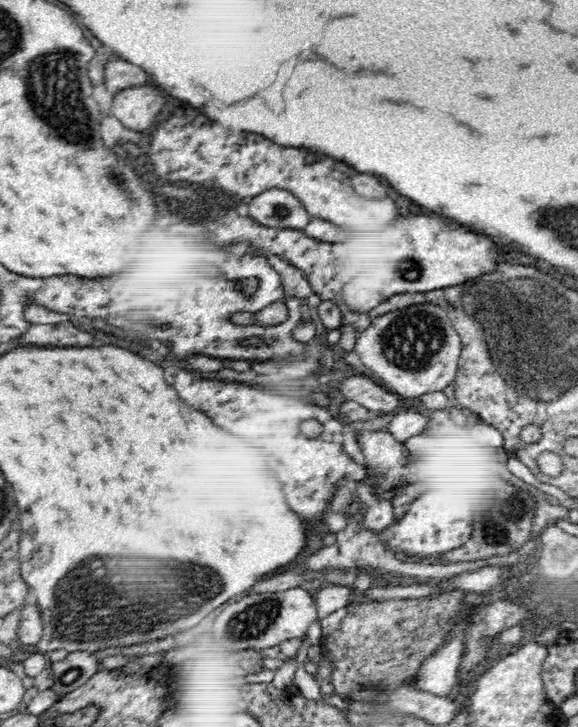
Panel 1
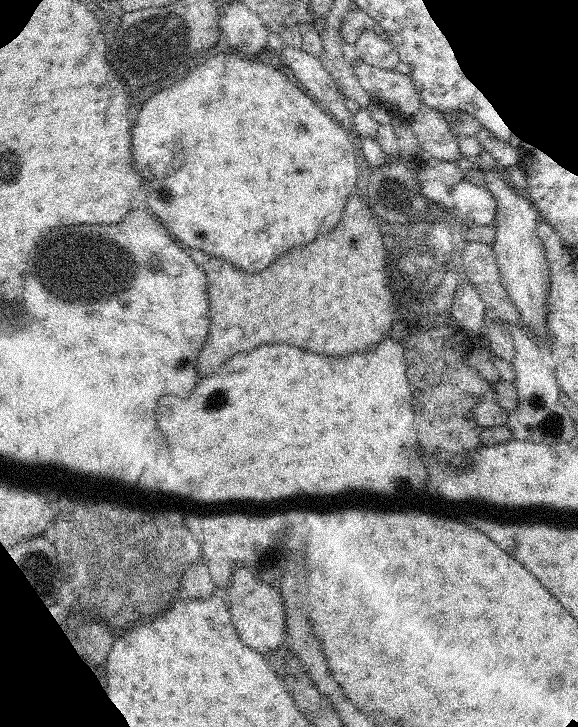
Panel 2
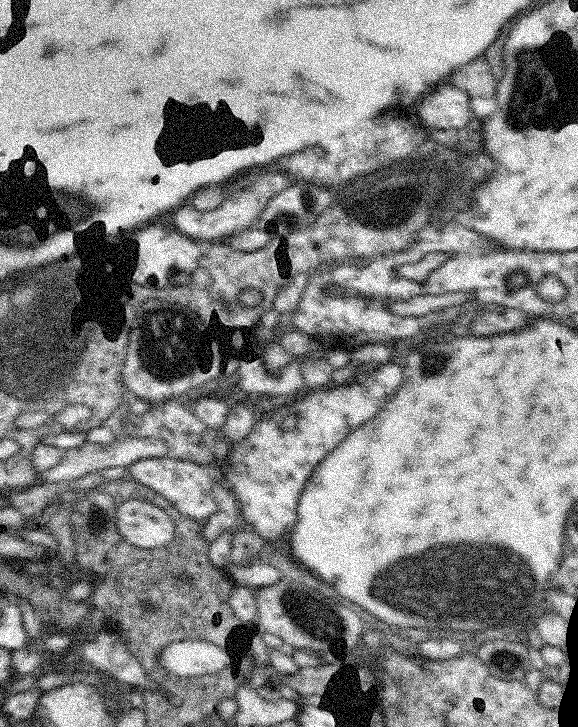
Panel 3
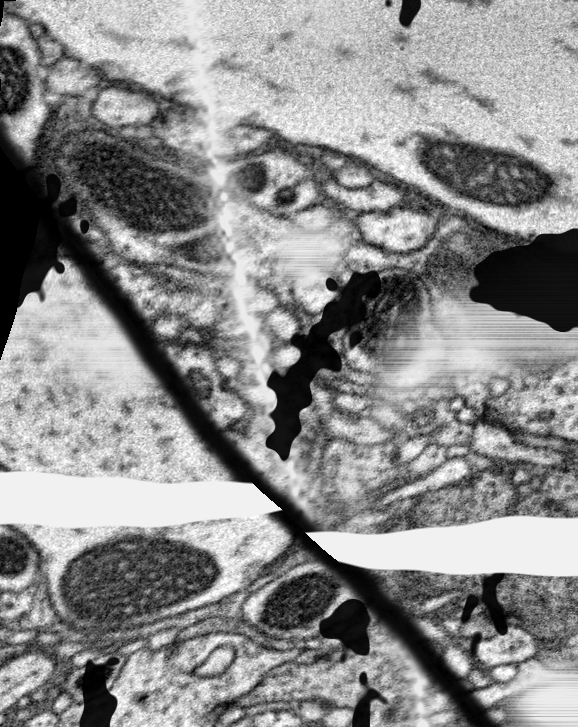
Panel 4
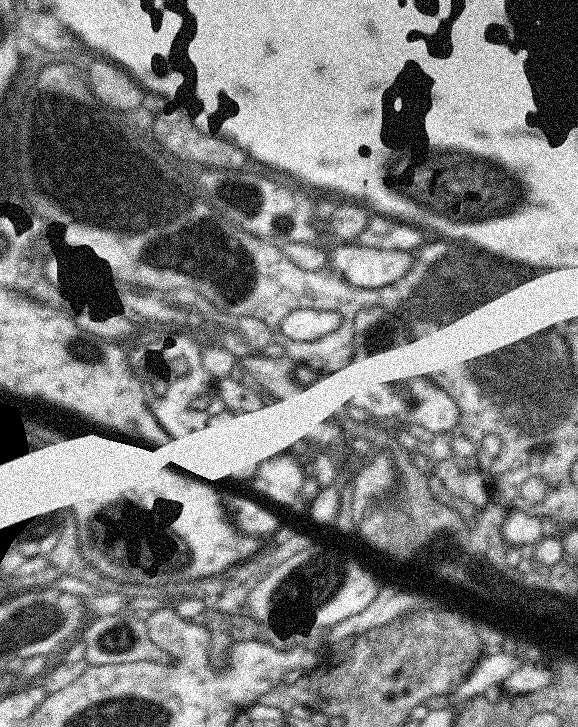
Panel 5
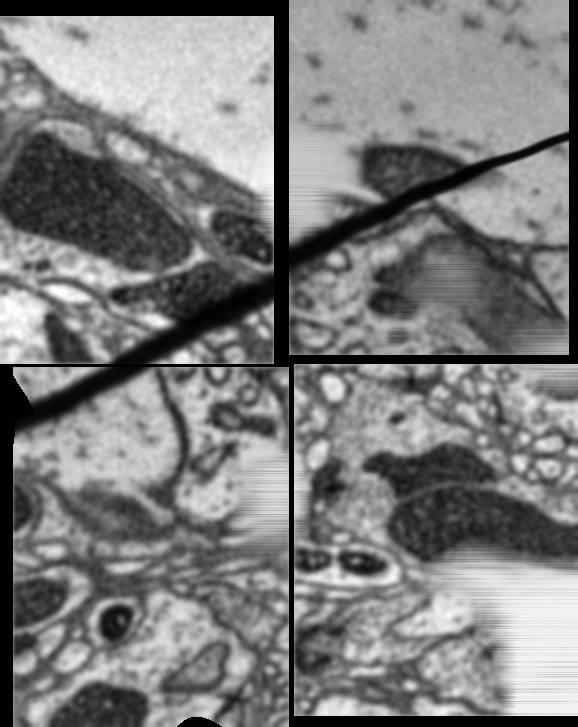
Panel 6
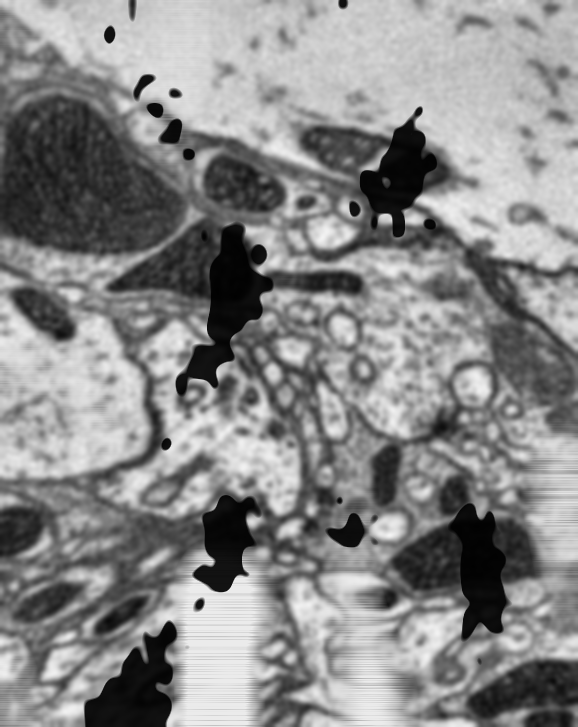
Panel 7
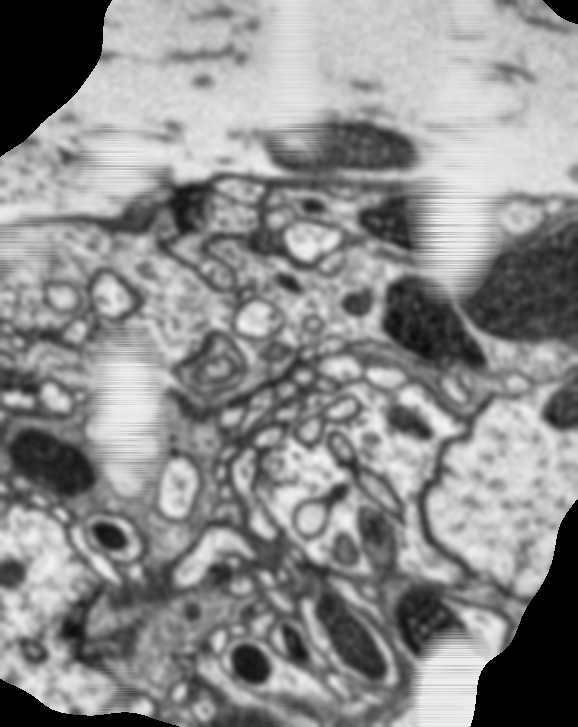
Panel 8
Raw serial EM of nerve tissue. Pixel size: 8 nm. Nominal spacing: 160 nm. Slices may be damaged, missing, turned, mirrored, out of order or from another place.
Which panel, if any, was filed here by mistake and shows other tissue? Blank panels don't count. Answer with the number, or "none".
2

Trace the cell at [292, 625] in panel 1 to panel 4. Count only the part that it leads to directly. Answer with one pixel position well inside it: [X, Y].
[303, 602]

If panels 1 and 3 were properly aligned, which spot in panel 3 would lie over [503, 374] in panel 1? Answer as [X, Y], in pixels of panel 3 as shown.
[70, 374]

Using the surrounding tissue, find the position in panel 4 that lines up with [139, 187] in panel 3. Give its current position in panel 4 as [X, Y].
[429, 158]

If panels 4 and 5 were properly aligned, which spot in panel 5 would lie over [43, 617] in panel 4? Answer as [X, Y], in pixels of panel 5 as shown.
[56, 576]

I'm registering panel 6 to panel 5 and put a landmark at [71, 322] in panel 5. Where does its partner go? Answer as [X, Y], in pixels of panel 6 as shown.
[82, 342]

